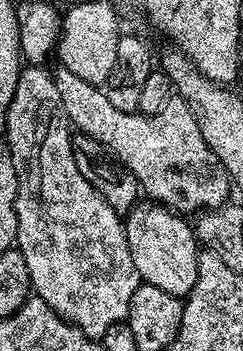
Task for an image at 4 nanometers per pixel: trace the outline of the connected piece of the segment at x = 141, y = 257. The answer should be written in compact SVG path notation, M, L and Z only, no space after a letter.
M155 202L135 204L124 220L128 250L132 250L132 262L136 262L139 281L183 298L190 293L192 286L196 286L200 251L195 229L191 221L186 220L189 219L185 215Z

